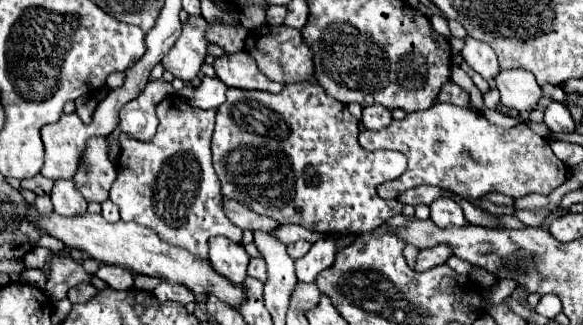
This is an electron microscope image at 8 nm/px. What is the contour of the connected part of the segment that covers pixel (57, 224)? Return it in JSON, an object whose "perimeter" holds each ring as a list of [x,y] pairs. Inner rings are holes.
{"perimeter":[[[29,207],[31,219],[49,235],[61,239],[67,247],[75,247],[85,251],[89,257],[97,259],[99,263],[109,263],[109,265],[121,265],[133,273],[157,277],[165,283],[173,285],[185,285],[191,289],[195,295],[215,295],[223,303],[231,305],[233,309],[239,309],[245,303],[245,285],[235,285],[227,281],[223,275],[219,275],[207,259],[201,259],[199,255],[189,253],[187,249],[173,247],[165,241],[159,239],[159,235],[143,225],[135,223],[107,223],[103,221],[101,215],[91,215],[85,213],[83,217],[59,217],[57,213],[51,213],[49,217],[43,217],[37,213],[35,207]]]}

